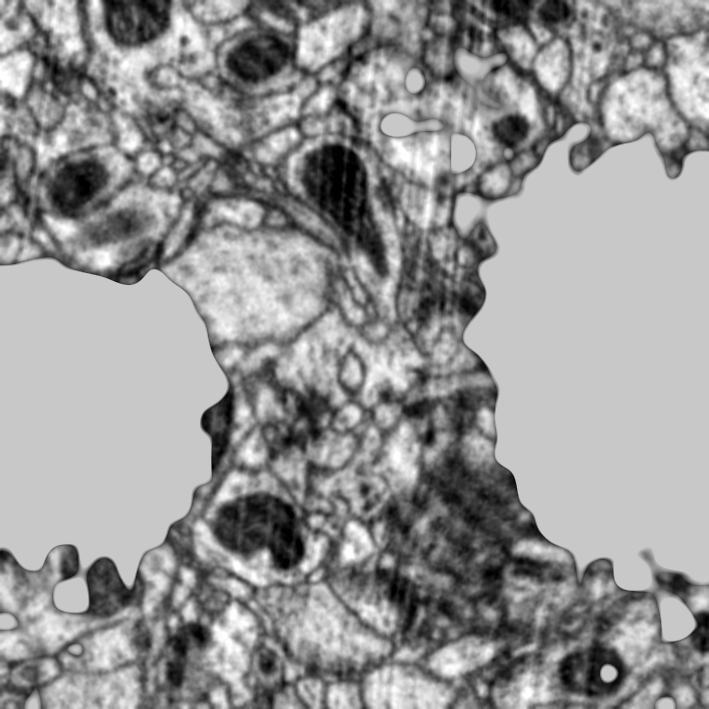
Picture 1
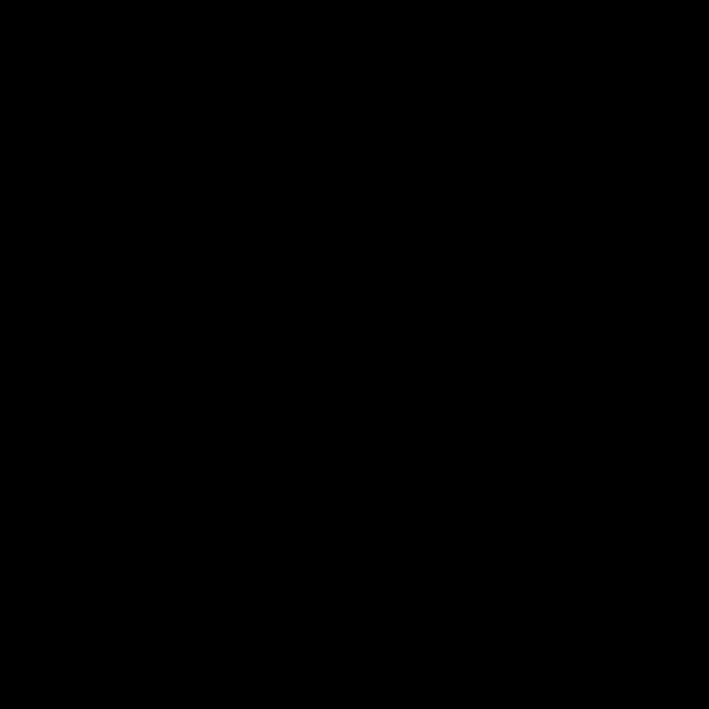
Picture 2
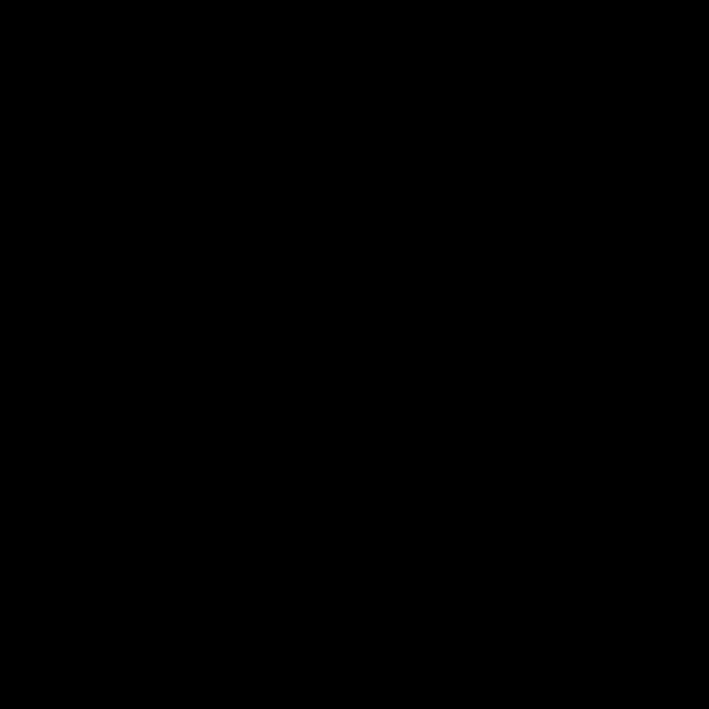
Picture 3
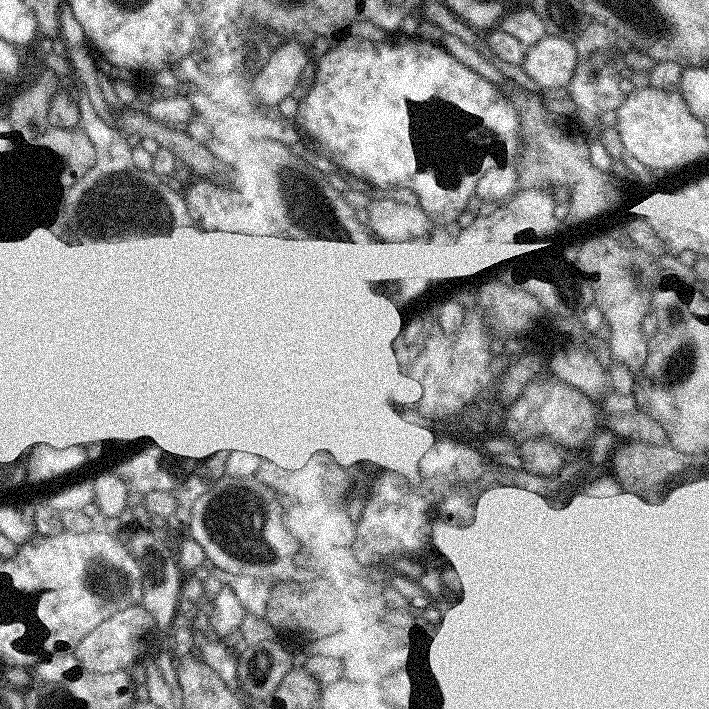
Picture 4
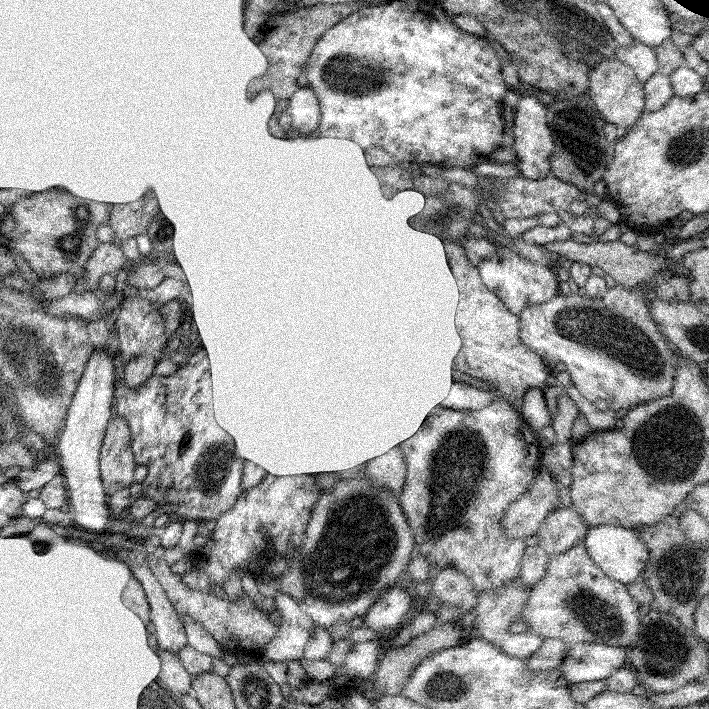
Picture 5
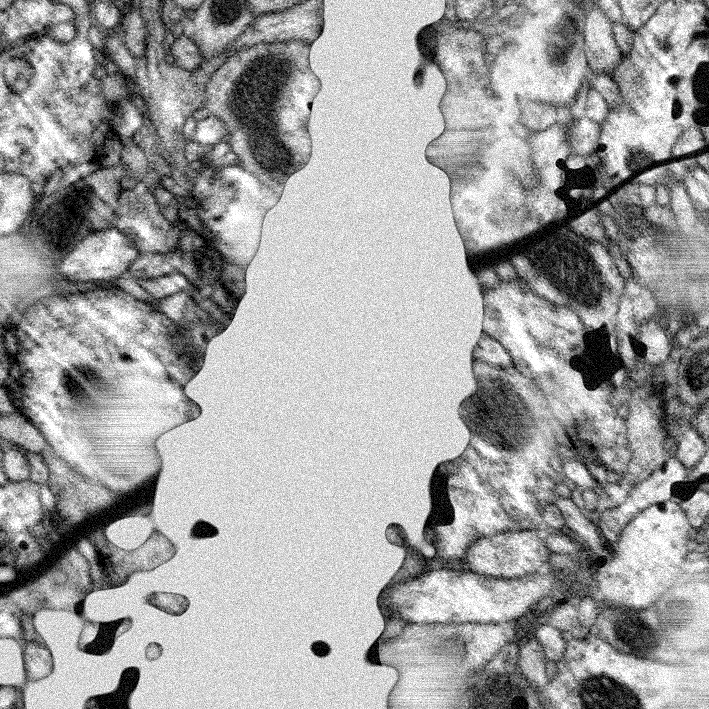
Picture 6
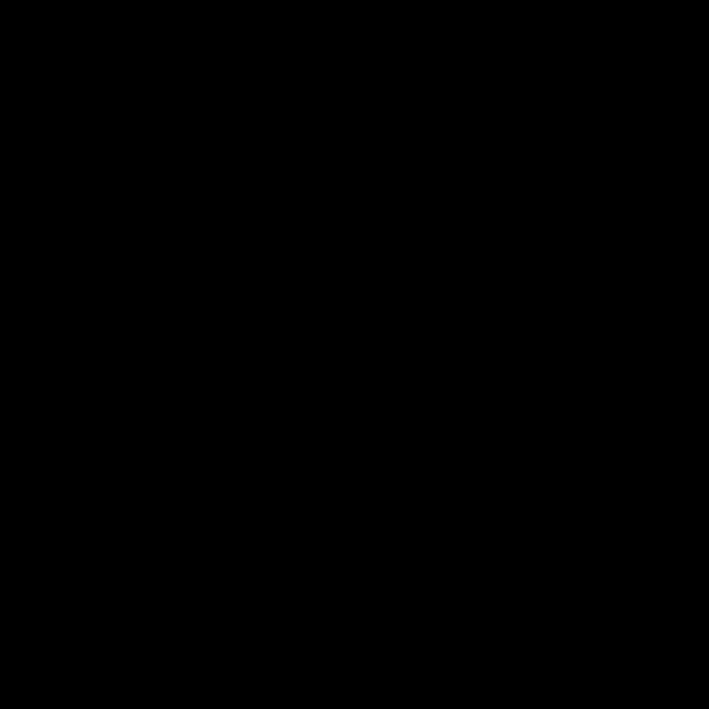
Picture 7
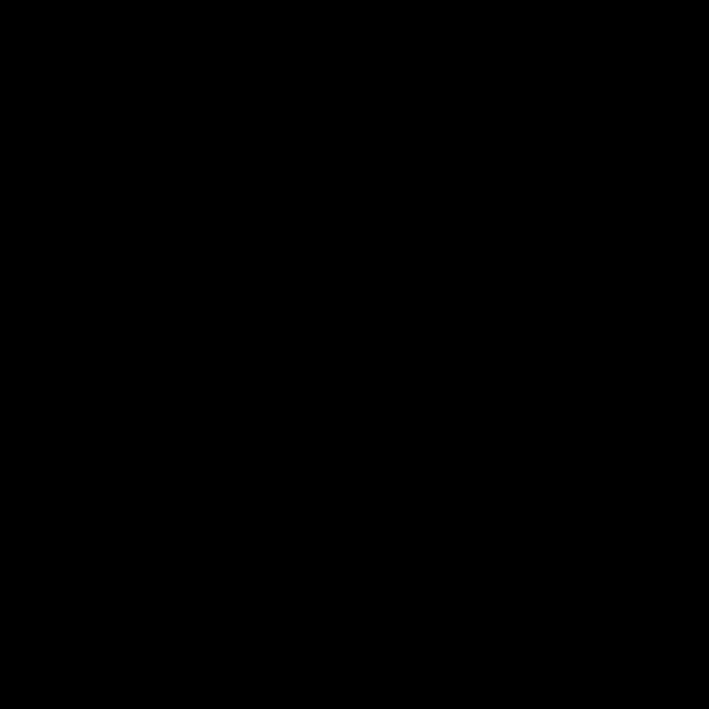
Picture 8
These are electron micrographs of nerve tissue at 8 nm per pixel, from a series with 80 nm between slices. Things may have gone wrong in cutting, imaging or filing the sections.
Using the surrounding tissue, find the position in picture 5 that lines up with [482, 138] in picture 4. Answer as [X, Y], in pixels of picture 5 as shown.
[332, 70]

